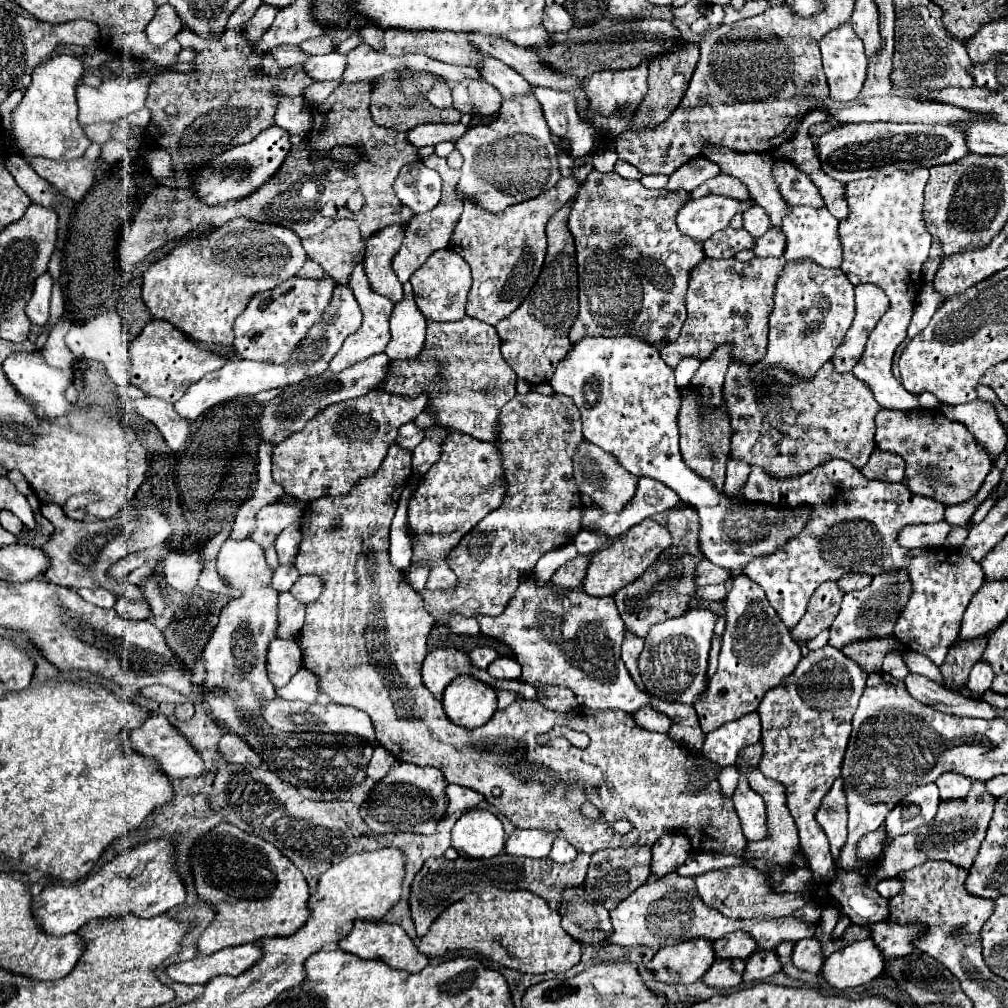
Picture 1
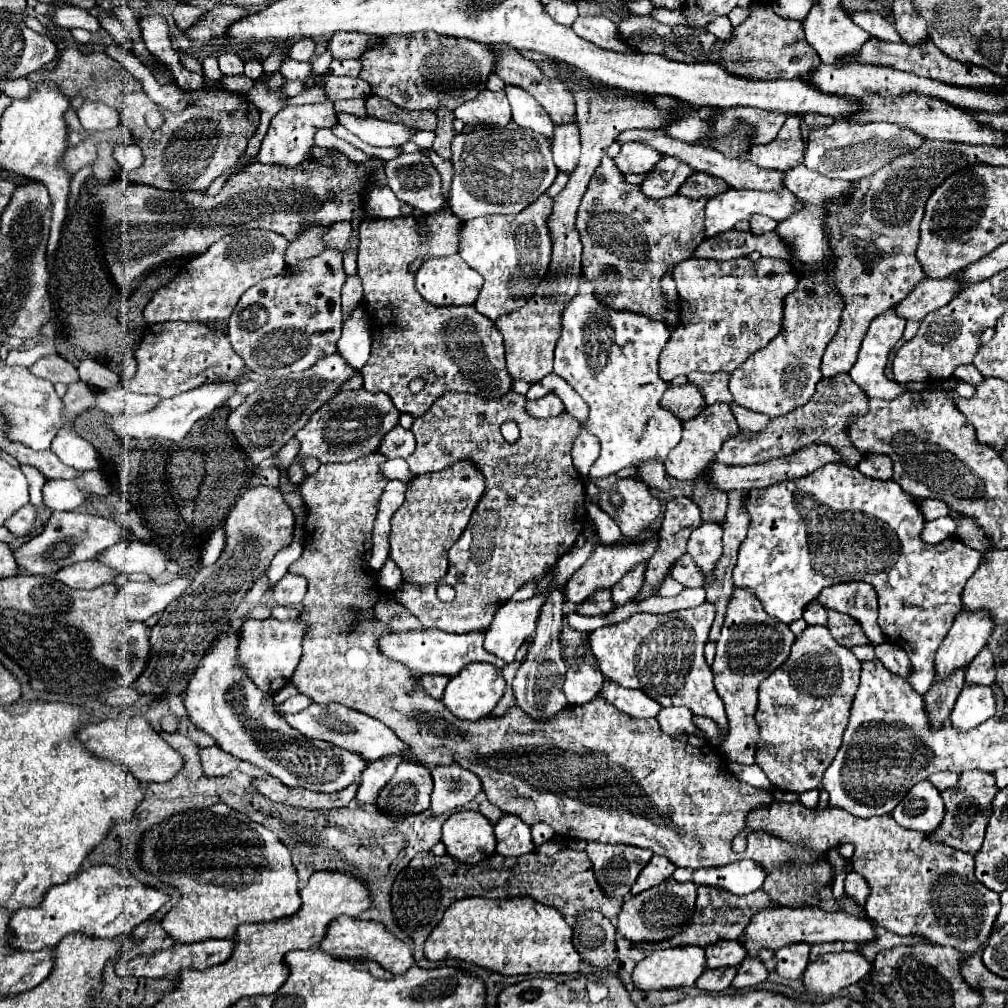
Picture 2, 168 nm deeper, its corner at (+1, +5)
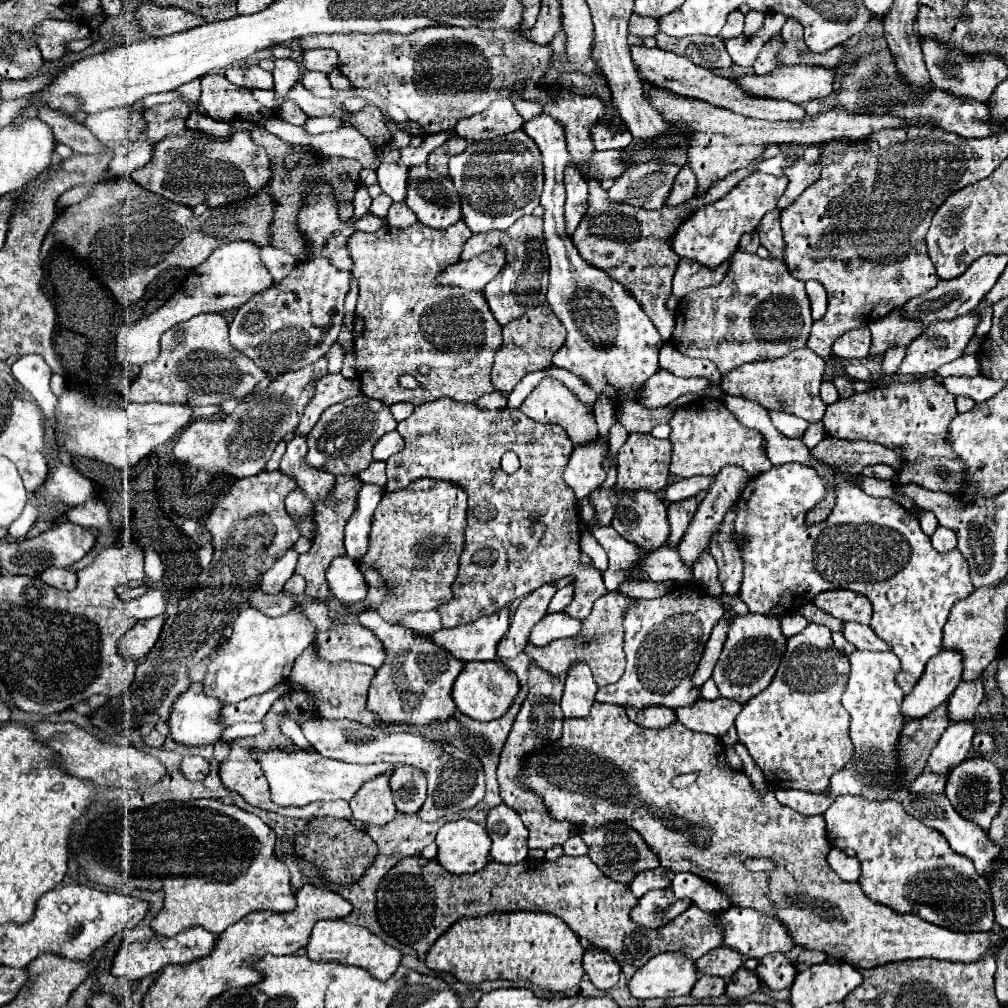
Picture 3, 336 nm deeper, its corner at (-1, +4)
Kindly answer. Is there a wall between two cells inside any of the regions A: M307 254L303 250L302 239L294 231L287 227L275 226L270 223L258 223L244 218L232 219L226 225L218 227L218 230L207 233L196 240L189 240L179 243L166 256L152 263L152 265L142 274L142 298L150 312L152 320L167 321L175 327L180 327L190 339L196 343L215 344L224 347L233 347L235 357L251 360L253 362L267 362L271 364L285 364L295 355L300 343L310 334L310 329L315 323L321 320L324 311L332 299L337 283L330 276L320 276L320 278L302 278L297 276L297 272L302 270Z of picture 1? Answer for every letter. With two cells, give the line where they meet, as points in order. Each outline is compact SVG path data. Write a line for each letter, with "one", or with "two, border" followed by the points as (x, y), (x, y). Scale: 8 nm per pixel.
A: two, border (296, 276), (290, 276), (267, 290), (257, 292), (248, 301), (233, 321), (233, 346)

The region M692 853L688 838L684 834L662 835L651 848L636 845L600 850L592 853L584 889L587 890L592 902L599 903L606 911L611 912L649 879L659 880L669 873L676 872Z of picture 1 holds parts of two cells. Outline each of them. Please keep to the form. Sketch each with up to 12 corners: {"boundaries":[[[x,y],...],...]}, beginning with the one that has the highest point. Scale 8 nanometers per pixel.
{"boundaries":[[[684,834],[662,835],[652,851],[650,879],[676,872],[693,853]],[[647,846],[592,853],[584,889],[611,912],[650,879]]]}

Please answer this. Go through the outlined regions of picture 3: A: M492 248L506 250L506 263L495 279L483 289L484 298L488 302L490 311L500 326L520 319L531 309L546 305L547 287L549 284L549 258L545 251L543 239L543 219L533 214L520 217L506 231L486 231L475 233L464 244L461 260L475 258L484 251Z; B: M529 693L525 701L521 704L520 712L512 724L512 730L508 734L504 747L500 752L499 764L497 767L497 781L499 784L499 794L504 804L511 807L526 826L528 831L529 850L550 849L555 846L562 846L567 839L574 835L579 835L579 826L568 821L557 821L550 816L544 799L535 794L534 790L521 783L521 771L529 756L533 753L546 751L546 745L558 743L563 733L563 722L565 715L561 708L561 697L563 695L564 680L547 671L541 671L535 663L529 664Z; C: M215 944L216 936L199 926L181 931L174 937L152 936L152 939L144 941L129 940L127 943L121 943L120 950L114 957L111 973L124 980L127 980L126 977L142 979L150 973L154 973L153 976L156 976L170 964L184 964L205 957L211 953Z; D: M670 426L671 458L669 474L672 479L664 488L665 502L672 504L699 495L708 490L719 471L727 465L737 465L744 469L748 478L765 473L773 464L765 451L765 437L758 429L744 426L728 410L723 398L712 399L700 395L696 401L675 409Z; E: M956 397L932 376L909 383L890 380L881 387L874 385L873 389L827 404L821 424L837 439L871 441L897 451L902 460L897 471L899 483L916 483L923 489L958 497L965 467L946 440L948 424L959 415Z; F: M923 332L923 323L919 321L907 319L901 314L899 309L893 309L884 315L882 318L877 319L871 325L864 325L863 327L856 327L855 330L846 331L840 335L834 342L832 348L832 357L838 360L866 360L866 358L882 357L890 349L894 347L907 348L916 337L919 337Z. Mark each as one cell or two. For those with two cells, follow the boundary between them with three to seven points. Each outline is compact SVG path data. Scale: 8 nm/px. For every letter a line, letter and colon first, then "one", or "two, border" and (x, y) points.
A: one
B: one
C: one
D: two, border (713, 478), (700, 474), (674, 479)
E: one
F: two, border (869, 326), (870, 345), (867, 357)

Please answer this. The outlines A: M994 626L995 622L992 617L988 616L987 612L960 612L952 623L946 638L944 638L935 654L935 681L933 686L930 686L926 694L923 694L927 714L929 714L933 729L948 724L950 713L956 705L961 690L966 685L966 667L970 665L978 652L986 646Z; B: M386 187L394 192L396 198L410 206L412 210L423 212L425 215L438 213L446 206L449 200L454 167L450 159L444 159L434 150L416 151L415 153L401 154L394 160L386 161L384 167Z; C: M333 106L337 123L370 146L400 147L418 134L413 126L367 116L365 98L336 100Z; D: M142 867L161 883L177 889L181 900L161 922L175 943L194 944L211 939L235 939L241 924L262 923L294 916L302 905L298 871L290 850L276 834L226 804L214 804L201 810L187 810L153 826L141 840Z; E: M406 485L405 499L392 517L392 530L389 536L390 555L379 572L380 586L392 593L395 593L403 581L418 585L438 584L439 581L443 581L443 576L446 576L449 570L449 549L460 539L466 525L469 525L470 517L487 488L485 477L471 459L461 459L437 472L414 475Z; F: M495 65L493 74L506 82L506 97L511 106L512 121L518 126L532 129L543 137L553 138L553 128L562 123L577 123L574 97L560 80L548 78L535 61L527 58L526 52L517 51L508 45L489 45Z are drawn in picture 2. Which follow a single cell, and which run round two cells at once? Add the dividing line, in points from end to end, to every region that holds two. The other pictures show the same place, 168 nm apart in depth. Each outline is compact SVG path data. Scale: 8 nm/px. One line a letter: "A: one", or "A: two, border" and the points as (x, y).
A: two, border (965, 667), (957, 668), (943, 680), (935, 681)
B: two, border (425, 151), (427, 158), (439, 176), (441, 193), (446, 201)
C: two, border (337, 113), (346, 112), (357, 117), (367, 117)
D: one
E: two, border (388, 558), (401, 571), (403, 580)
F: two, border (506, 83), (508, 82), (525, 89), (541, 105), (554, 125)

